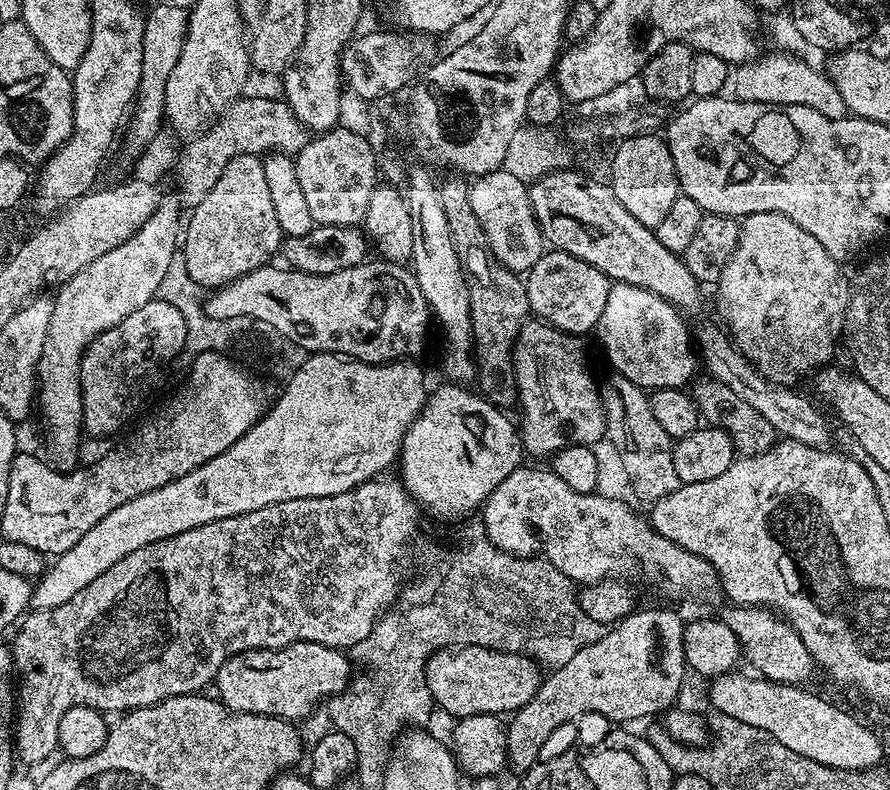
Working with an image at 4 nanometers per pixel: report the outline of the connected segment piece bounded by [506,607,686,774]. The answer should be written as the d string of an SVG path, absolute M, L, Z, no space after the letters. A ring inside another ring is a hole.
M644 608L633 610L625 620L609 627L598 642L588 644L570 662L559 665L553 676L545 675L540 688L516 712L511 713L507 721L508 759L509 765L523 774L541 759L540 751L544 743L559 730L563 724L576 720L579 716L588 716L593 712L596 716L605 716L608 720L644 720L647 716L667 713L677 703L676 695L682 686L682 674L686 671L684 662L684 625L676 612L668 608Z

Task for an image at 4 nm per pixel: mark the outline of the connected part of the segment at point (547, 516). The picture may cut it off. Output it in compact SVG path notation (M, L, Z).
M548 466L515 468L482 505L483 535L493 546L512 556L548 561L576 586L591 586L604 580L623 578L628 582L641 580L672 600L697 600L700 604L716 604L722 600L720 575L710 562L706 562L706 558L690 554L690 550L682 550L682 546L678 546L678 542L670 542L670 538L662 538L662 534L655 532L651 523L645 517L643 520L626 501L600 495L574 490Z

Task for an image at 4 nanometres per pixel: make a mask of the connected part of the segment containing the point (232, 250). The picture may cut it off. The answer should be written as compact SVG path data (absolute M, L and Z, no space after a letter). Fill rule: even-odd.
M236 156L234 162L222 170L222 178L214 182L214 187L202 202L192 209L192 217L182 232L182 255L186 262L186 270L197 286L204 290L215 290L223 284L242 278L242 274L250 274L250 270L258 270L269 263L272 255L282 248L282 233L278 226L278 217L274 214L274 202L270 199L270 190L266 183L266 170L263 159L259 156Z

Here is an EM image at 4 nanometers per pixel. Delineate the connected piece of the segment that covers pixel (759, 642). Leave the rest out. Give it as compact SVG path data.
M736 606L731 609L732 616L727 617L730 630L738 638L745 661L753 664L755 671L765 680L779 684L807 685L814 673L814 661L806 642L792 629L791 624L773 609L759 606Z

